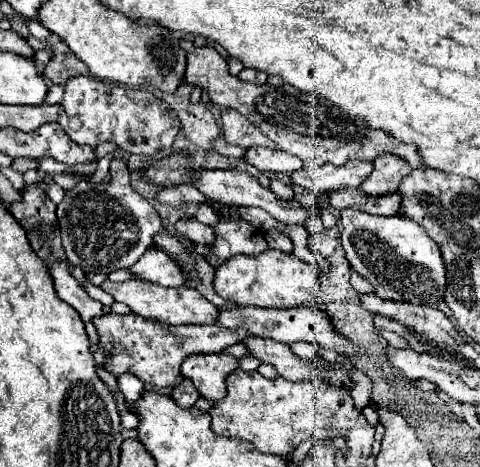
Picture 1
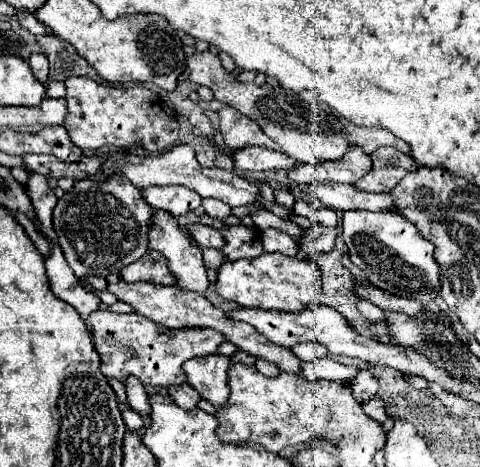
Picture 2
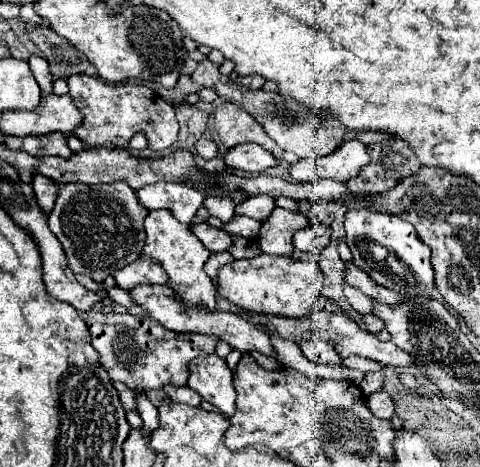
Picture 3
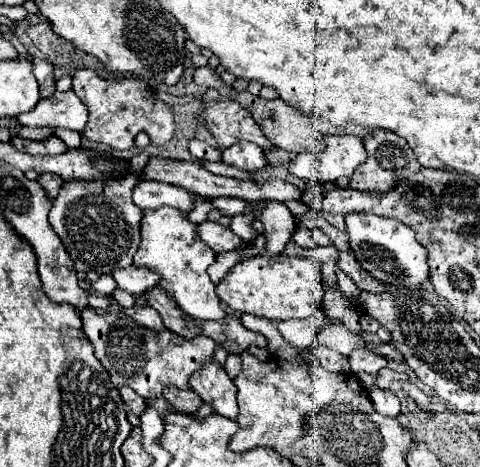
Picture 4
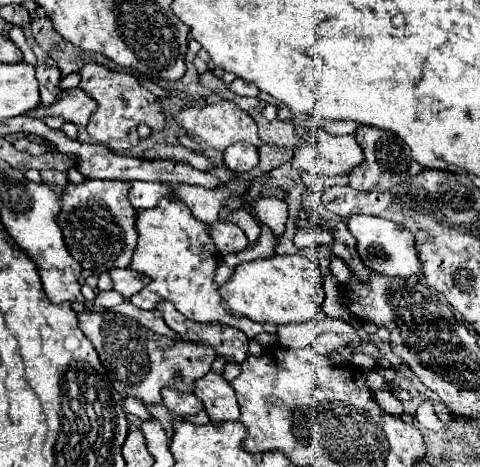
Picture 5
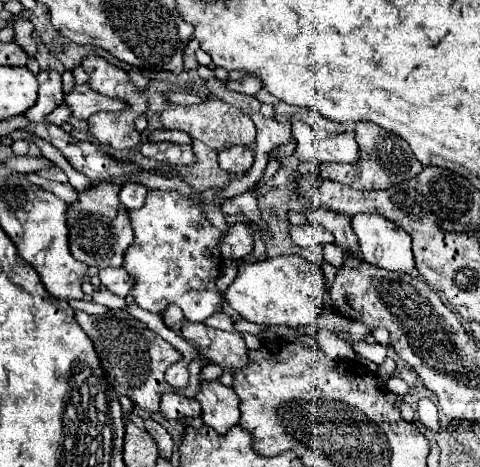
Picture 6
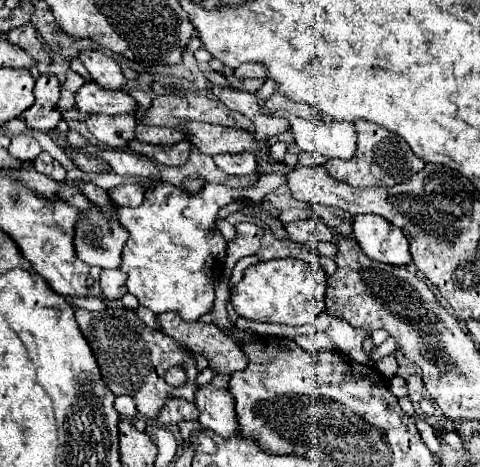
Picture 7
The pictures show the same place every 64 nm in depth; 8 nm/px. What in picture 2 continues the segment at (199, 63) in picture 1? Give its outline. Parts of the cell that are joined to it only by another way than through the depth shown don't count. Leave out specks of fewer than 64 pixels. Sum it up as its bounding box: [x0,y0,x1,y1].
[188,52,410,164]

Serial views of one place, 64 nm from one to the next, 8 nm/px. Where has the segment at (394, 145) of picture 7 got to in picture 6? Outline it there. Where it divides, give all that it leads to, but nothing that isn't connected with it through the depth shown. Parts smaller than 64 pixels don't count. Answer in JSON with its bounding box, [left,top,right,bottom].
[320,122,424,190]

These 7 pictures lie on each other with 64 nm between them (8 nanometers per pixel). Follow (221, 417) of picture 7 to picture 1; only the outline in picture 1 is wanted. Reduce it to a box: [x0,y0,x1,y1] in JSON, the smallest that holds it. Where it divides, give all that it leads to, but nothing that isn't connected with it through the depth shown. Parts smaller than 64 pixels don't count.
[182,354,238,404]

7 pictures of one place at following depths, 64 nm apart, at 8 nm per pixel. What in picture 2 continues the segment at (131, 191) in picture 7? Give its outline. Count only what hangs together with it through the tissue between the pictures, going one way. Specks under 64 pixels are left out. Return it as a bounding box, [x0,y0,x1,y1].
[142,186,202,218]

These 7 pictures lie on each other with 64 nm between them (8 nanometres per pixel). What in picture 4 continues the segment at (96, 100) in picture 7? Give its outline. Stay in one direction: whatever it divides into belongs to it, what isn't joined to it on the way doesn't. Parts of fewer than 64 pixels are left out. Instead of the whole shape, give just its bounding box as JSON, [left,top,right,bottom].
[16,92,88,130]

